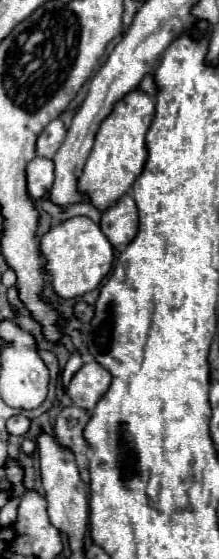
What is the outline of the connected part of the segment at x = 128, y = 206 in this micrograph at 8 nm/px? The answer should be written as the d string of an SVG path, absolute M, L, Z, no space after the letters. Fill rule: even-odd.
M129 194L121 196L113 206L101 212L101 232L113 246L129 244L137 234L137 206Z

